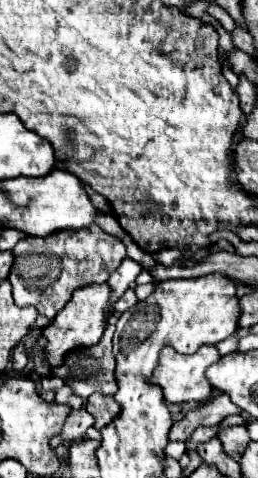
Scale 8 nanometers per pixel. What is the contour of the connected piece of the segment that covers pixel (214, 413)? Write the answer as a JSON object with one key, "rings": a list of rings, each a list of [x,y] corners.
{"rings":[[[220,394],[212,398],[210,402],[198,406],[196,410],[190,410],[180,422],[174,422],[170,430],[170,440],[188,440],[190,434],[200,426],[216,426],[230,414],[240,414],[242,410],[226,396]]]}

